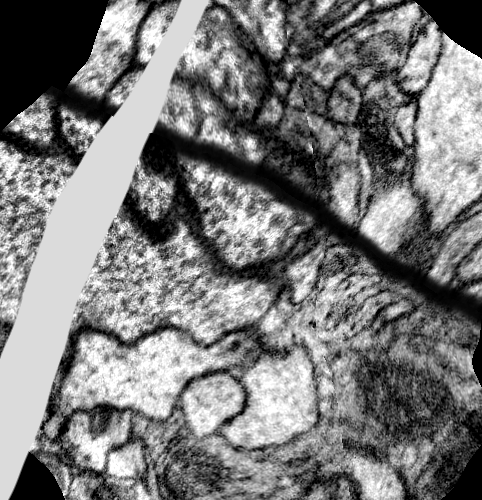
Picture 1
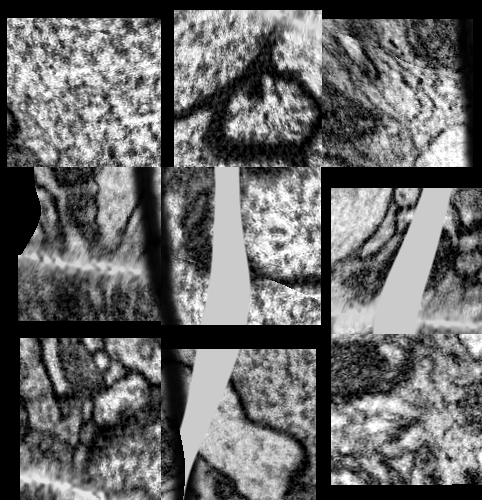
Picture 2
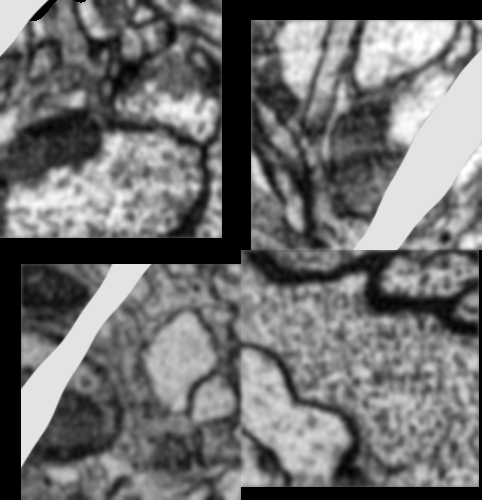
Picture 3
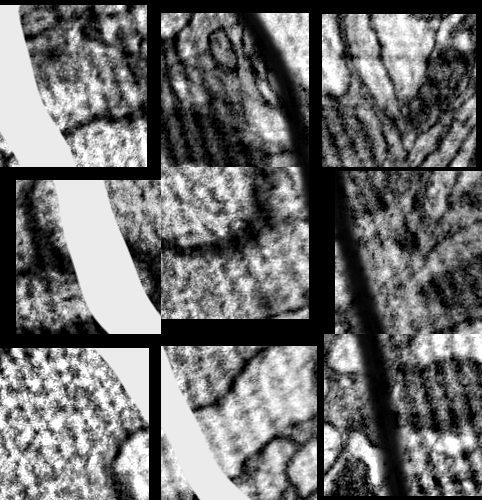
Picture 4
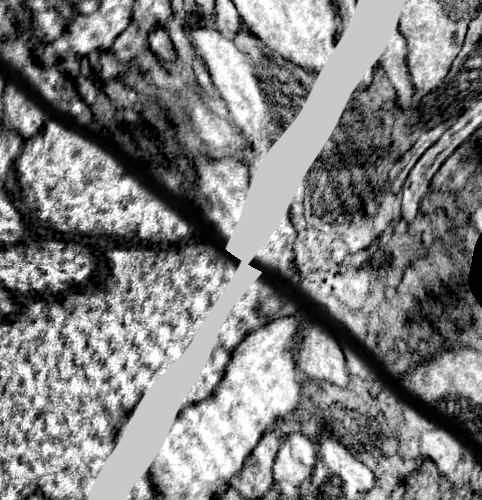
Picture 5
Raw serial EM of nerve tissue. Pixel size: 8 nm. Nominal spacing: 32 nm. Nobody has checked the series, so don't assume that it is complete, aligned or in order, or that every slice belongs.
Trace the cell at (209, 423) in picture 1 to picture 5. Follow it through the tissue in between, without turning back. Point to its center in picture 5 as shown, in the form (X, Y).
(321, 356)

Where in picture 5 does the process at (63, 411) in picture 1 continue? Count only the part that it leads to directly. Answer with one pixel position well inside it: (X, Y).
(204, 449)

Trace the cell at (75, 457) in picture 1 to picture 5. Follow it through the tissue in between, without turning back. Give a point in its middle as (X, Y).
(256, 480)

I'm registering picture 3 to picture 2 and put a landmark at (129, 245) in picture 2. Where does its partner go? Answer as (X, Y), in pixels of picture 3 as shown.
(318, 106)

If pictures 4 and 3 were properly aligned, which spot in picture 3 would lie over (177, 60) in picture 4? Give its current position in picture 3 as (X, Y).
(90, 64)

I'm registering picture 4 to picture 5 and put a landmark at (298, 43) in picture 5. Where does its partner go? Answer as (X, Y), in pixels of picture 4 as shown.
(297, 61)

